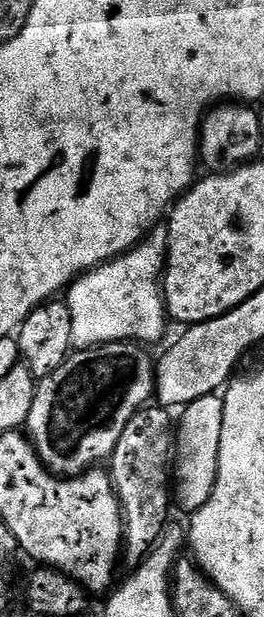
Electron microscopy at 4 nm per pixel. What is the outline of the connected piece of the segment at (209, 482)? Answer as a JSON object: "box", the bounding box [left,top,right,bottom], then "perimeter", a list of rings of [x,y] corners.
{"box":[172,395,224,515],"perimeter":[[[215,395],[196,399],[181,410],[182,418],[176,421],[176,464],[172,469],[172,497],[183,514],[192,515],[208,499],[216,487],[218,456],[220,455],[220,431],[224,423],[223,398]]]}

